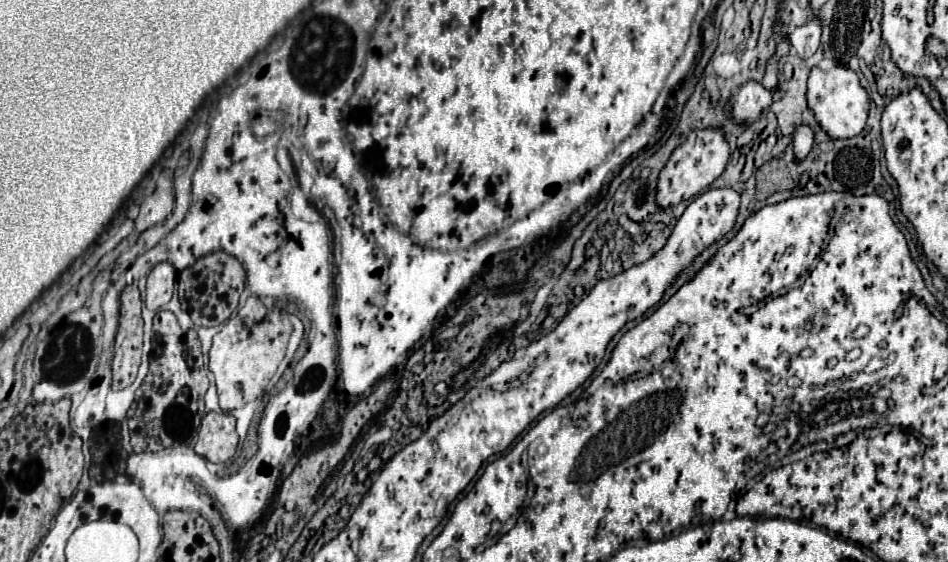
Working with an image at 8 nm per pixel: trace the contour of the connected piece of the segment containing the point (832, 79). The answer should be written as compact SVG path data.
M837 64L829 71L821 71L815 67L813 73L809 75L807 101L809 101L809 109L815 113L821 127L833 139L855 137L865 127L867 113L869 113L869 97L867 91L861 87L857 73L851 71L849 67L841 67Z

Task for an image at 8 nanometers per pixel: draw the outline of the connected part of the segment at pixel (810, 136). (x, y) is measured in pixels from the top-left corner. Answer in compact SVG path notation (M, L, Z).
M801 123L795 127L793 131L793 151L795 151L795 157L797 159L805 159L809 155L809 151L813 149L813 143L815 143L815 131Z

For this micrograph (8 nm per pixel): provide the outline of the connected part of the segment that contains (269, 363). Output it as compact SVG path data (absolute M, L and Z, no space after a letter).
M249 297L245 307L237 311L237 315L231 317L213 337L213 345L209 349L209 371L215 375L219 407L225 413L255 401L263 393L285 357L289 335L291 321L283 313L277 309L265 309L259 297Z

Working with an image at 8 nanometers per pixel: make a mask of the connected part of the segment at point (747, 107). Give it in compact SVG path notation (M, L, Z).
M747 81L731 97L731 105L733 105L733 119L737 123L753 123L771 105L771 91L767 91L761 83Z

